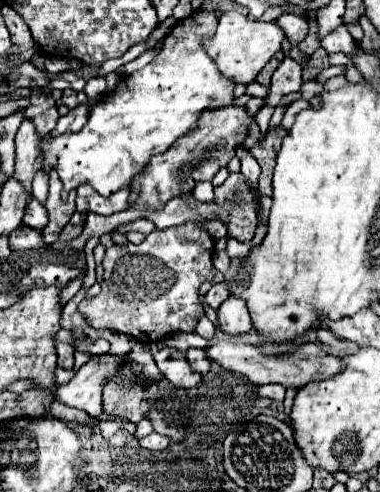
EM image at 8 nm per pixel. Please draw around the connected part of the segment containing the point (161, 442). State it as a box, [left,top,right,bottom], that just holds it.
[139,433,169,451]

